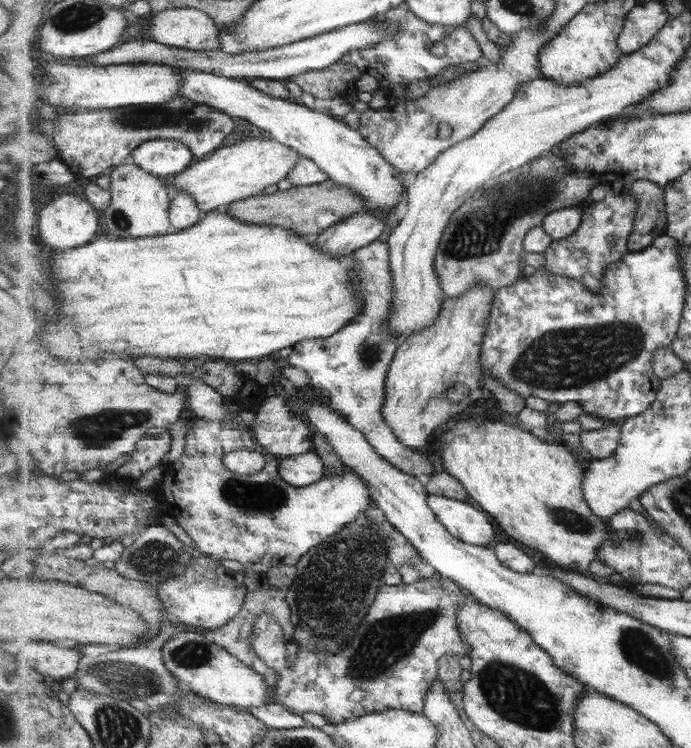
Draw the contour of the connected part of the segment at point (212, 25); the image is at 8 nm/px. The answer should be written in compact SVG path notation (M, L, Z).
M190 8L152 13L150 38L187 50L212 51L222 47L221 28L204 11Z

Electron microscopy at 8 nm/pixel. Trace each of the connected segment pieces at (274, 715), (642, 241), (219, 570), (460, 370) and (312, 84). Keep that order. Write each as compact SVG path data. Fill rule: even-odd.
M271 703L261 708L245 708L245 712L253 714L253 717L259 718L271 729L289 730L309 726L303 716L283 704Z
M631 178L629 193L638 202L638 214L628 248L631 252L639 252L653 246L657 238L667 235L665 189L649 179Z
M206 554L206 557L194 558L183 574L162 582L158 593L172 619L213 632L240 614L248 593L244 579L243 573L225 568L221 560Z
M473 286L467 294L459 298L448 297L442 304L437 320L426 329L418 330L399 344L396 358L388 370L386 399L384 402L385 420L393 427L400 441L408 447L424 449L438 435L439 426L447 426L449 418L465 408L463 402L429 402L429 398L443 398L447 388L455 384L475 384L483 392L484 371L481 365L482 342L489 329L494 292L489 286Z
M341 59L325 70L309 71L295 76L293 80L313 97L333 100L357 92L355 82L361 78L361 74L359 68L345 64Z

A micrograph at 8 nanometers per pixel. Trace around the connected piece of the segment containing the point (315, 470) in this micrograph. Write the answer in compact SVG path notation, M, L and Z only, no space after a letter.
M314 450L279 458L277 467L281 478L293 486L311 486L326 475L321 455Z

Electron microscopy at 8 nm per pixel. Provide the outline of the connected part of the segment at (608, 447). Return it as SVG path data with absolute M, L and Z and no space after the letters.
M609 421L603 430L585 430L580 435L583 450L593 459L611 458L621 442L621 422Z

